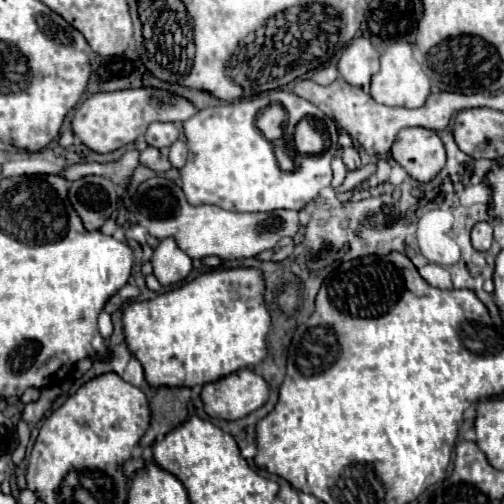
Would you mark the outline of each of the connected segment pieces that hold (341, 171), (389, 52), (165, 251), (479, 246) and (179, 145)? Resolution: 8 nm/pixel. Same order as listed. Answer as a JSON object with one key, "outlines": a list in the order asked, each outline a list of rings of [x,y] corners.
{"outlines":[[[[336,156],[336,158],[332,160],[332,170],[334,170],[334,180],[332,180],[332,186],[340,186],[340,184],[344,182],[344,178],[346,178],[346,172],[348,172],[340,156]]],[[[396,42],[386,48],[380,58],[380,70],[372,76],[370,94],[378,104],[384,106],[402,106],[402,108],[420,108],[430,96],[430,80],[416,62],[412,54],[412,46],[408,42]]],[[[166,238],[154,250],[152,266],[158,282],[162,286],[170,286],[186,280],[186,276],[192,272],[192,258],[178,248],[176,240]]],[[[478,222],[474,228],[472,228],[472,246],[476,250],[490,250],[492,246],[492,240],[494,240],[494,228],[490,222]]],[[[178,140],[178,142],[174,142],[172,146],[170,146],[170,164],[174,166],[174,168],[182,168],[184,166],[184,162],[186,162],[186,152],[188,152],[188,148],[186,148],[186,142],[182,142],[182,140]]]]}

